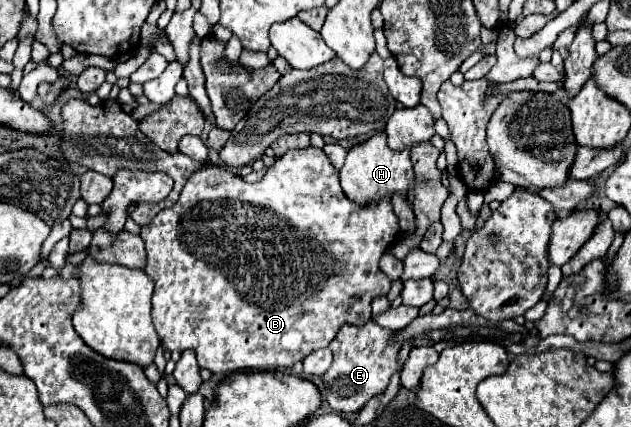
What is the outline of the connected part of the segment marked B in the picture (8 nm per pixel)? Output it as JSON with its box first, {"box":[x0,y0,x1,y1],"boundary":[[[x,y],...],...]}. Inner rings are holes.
{"box":[141,147,399,373],"boundary":[[[307,147],[291,149],[283,157],[277,157],[275,163],[267,169],[265,177],[255,185],[241,181],[239,175],[233,175],[227,169],[203,163],[203,167],[187,179],[179,201],[171,209],[163,209],[161,213],[157,213],[151,225],[141,227],[141,237],[147,249],[145,273],[155,283],[152,295],[152,322],[165,349],[193,349],[197,353],[199,365],[209,369],[211,373],[233,373],[239,369],[289,371],[297,361],[303,361],[315,349],[327,347],[343,325],[365,325],[371,319],[371,301],[375,297],[387,295],[391,289],[391,279],[379,269],[379,259],[399,237],[399,219],[393,211],[389,197],[371,201],[367,205],[357,205],[355,201],[349,201],[339,185],[337,169],[331,165],[325,151],[317,147]]]}

